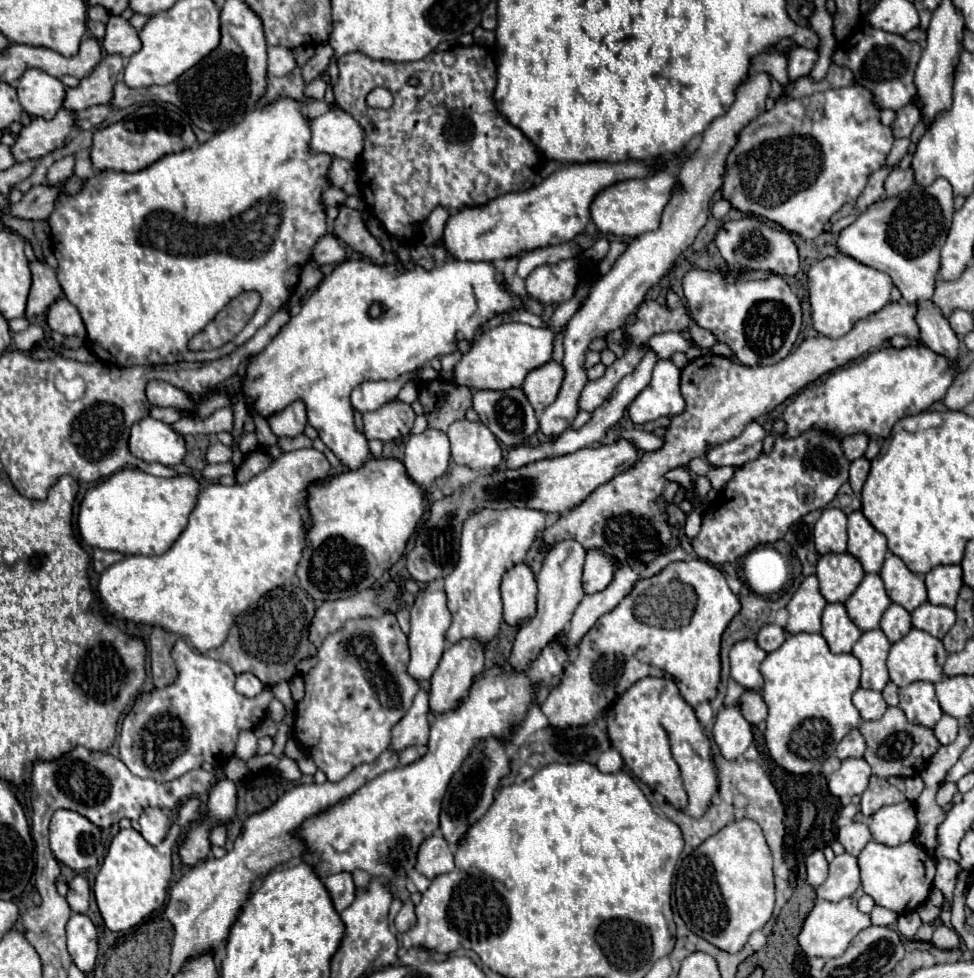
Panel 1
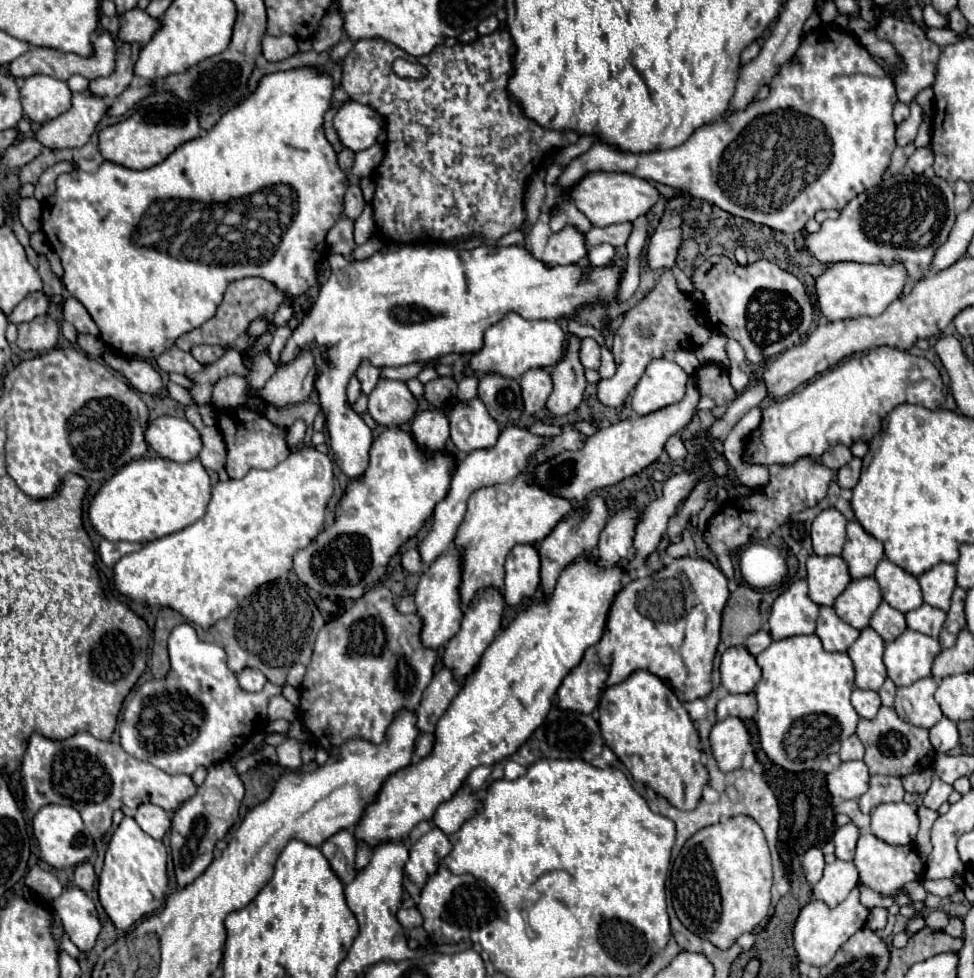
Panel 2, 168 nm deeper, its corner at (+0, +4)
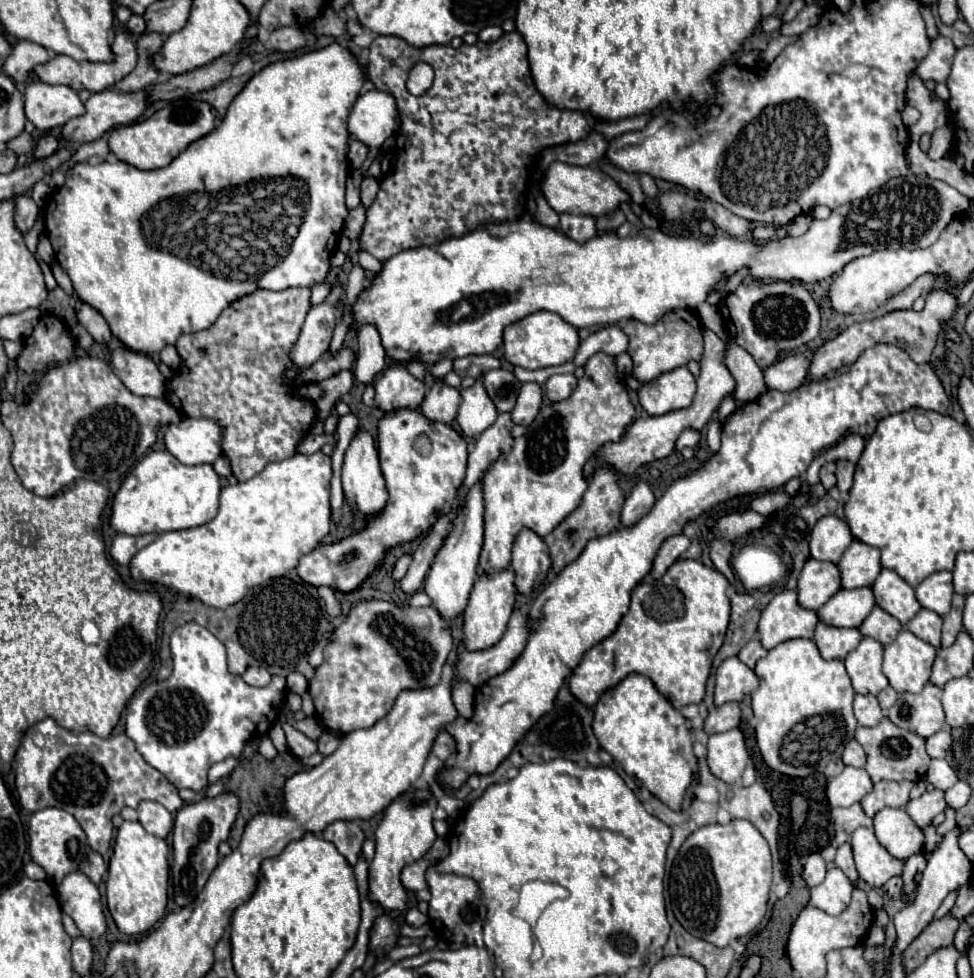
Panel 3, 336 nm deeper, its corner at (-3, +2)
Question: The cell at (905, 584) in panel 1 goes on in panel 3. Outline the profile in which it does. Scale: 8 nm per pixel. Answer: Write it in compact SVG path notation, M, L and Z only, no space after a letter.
M883 568L873 584L877 606L895 616L901 624L907 624L919 610L921 604L915 598L913 586L909 586L897 572Z

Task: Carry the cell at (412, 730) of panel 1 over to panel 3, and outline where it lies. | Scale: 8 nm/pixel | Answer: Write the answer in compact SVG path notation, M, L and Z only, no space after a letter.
M515 610L503 638L479 652L463 652L455 664L455 680L465 680L471 686L485 684L489 678L505 672L523 652L527 642L527 612Z

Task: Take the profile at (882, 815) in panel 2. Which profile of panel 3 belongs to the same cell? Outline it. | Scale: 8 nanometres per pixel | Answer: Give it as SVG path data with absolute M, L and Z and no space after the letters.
M883 808L875 814L875 836L877 840L901 860L923 852L923 832L903 808Z

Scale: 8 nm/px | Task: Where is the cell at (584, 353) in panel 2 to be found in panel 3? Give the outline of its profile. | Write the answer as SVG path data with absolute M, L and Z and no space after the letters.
M597 352L583 368L585 376L571 398L559 404L545 404L535 422L527 426L525 436L515 438L513 450L503 454L483 476L485 542L479 558L481 576L509 568L513 540L523 528L545 538L579 506L589 486L583 478L583 464L601 444L621 440L633 420L635 410L627 390L617 380L615 358Z

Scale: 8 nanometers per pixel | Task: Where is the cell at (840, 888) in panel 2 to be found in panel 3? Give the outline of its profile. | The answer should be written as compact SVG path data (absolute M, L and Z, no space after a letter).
M833 868L819 886L811 888L811 904L831 916L839 916L849 906L853 888L853 882L843 874L843 870Z

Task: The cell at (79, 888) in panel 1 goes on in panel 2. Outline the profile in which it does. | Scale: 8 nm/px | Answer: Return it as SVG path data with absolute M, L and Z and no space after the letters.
M90 862L78 864L76 870L74 870L74 884L78 888L84 888L84 892L92 892L94 890L94 882L96 882L94 866Z

